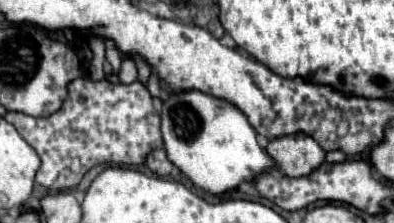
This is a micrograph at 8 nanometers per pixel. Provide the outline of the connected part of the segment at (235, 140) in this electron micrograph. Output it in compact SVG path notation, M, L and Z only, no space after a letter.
M197 90L171 94L161 104L161 132L169 160L213 196L237 190L243 182L253 182L275 168L275 160L257 144L257 132L247 116L233 104Z

